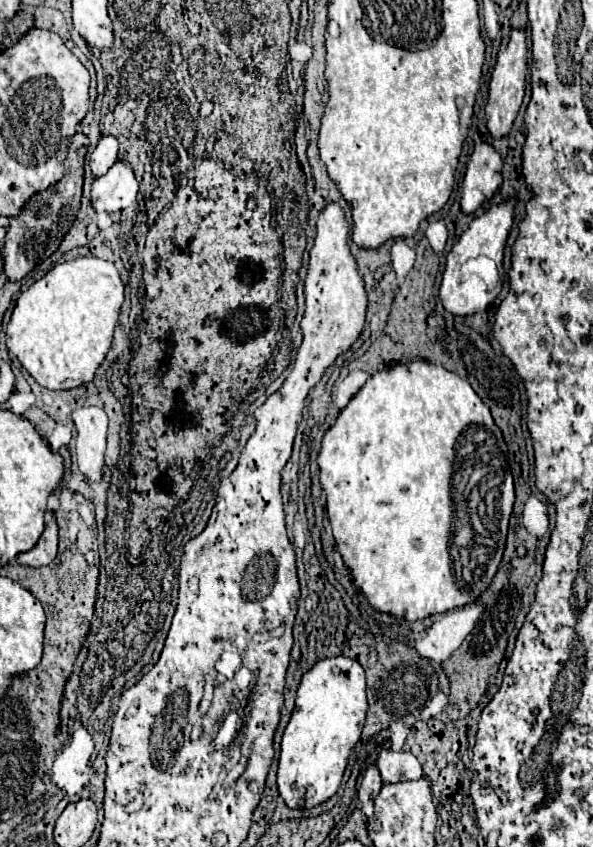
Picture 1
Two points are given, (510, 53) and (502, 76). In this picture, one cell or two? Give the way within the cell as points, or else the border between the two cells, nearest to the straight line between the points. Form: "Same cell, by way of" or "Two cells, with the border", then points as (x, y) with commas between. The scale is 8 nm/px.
Same cell, by way of (507, 65)

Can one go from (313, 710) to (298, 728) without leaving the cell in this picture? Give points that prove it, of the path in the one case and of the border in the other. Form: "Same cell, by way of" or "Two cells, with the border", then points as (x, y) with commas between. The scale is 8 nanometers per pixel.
Same cell, by way of (310, 721)

